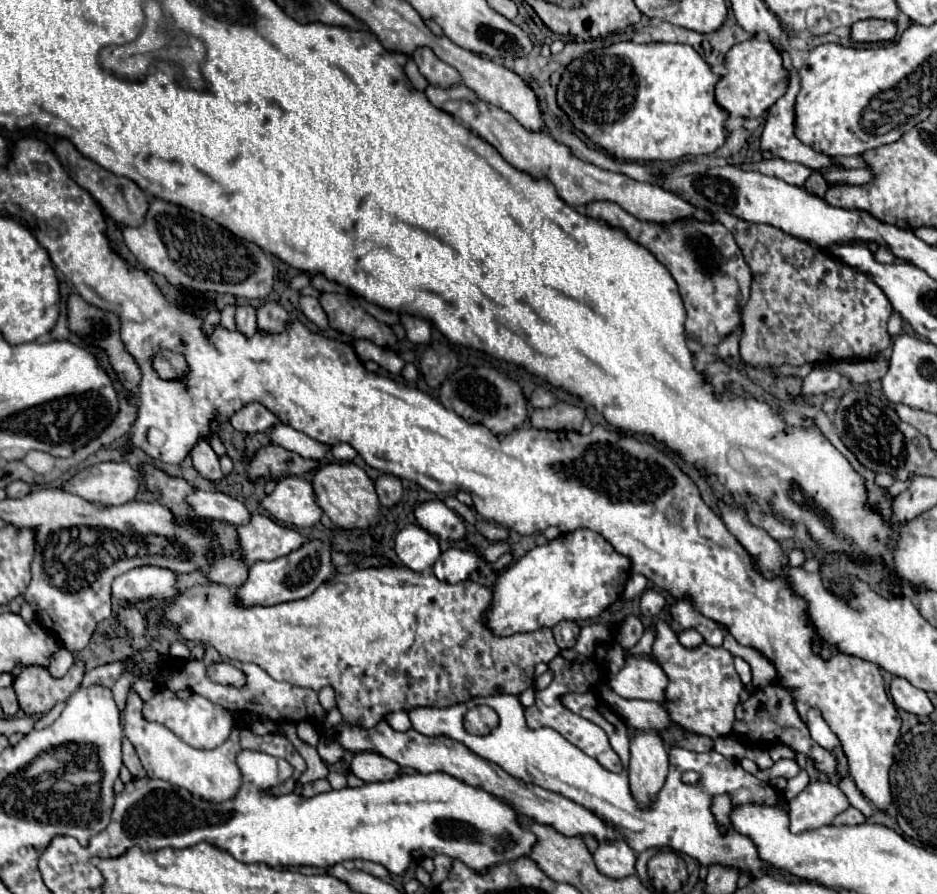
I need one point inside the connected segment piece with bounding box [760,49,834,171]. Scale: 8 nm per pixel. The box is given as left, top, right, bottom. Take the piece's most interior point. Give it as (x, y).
(778, 137)

